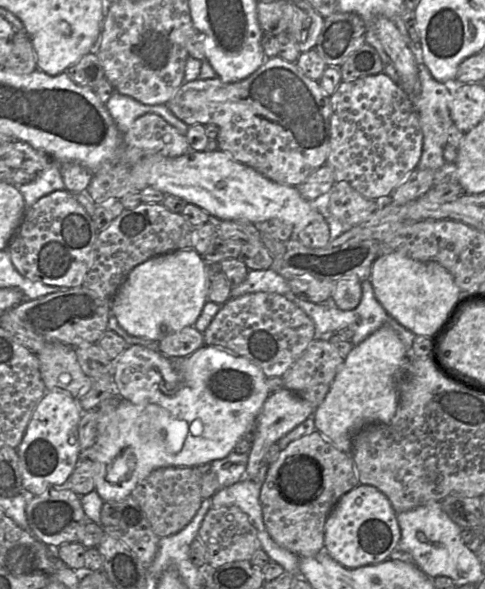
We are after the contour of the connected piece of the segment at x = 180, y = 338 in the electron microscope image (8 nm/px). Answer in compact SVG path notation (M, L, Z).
M188 326L177 333L165 336L159 342L159 351L169 359L188 357L205 345L204 335Z

